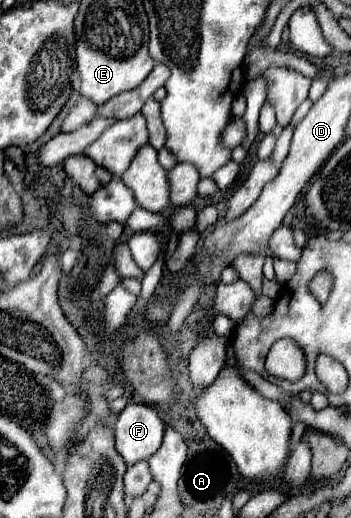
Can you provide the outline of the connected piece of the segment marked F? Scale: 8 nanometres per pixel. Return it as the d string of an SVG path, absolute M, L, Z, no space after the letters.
M127 404L115 424L115 448L131 466L153 456L163 442L165 424L147 404Z

